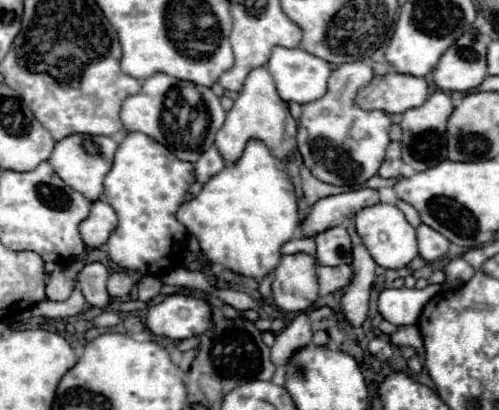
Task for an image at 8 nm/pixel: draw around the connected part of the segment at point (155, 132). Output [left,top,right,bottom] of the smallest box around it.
[121,75,173,143]

